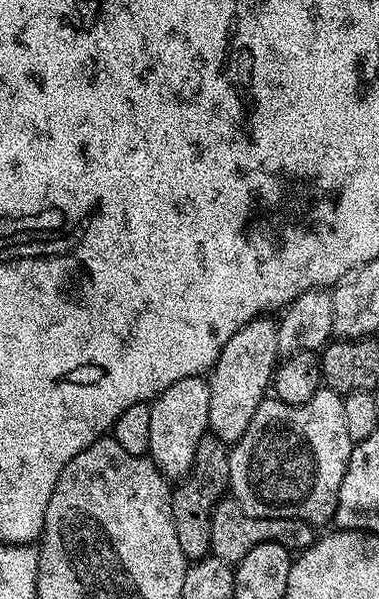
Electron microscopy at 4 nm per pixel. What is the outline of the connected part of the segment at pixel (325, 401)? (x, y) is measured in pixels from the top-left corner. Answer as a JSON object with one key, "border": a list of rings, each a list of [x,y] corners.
{"border":[[[323,387],[307,403],[302,405],[288,405],[276,399],[266,399],[261,402],[261,406],[255,411],[247,431],[229,449],[229,489],[231,490],[232,500],[241,504],[241,509],[247,515],[252,517],[282,517],[283,519],[295,519],[296,521],[306,521],[308,525],[320,527],[320,525],[329,525],[333,519],[335,503],[339,495],[339,483],[343,483],[343,475],[347,471],[347,463],[351,459],[351,451],[355,442],[351,435],[347,435],[347,422],[343,419],[343,396],[336,393],[335,390]]]}

